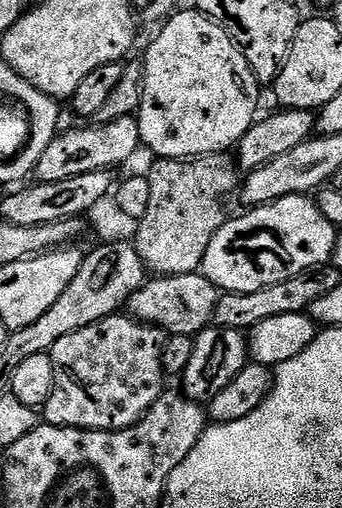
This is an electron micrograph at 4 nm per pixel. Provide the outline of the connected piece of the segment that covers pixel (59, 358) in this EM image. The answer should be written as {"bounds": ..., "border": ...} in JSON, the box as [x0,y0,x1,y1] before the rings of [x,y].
{"bounds":[44,313,164,431],"border":[[[126,313],[109,315],[84,329],[76,329],[76,333],[68,333],[68,337],[60,337],[48,352],[54,366],[54,388],[44,408],[45,422],[54,427],[79,427],[85,431],[123,431],[136,425],[164,390],[163,342],[164,333],[159,327],[140,323]]]}

